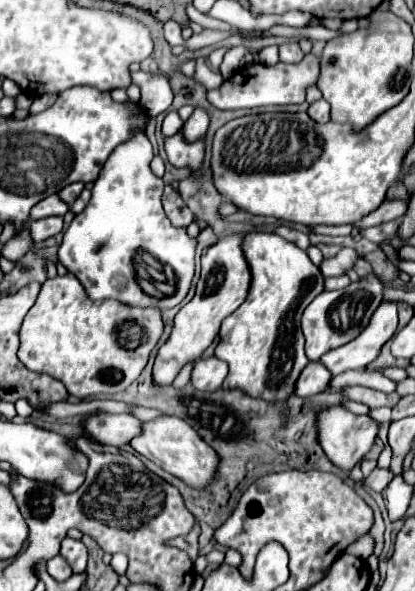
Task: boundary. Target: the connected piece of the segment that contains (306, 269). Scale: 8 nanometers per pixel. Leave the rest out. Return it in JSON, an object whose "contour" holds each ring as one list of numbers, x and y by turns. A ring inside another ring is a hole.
{"contour":[[247,232,243,236,241,250,251,270,251,286,245,302,221,324,219,344,215,356,229,364,229,374,223,382,227,390,243,390,247,396,263,400,283,400,293,394,295,380,299,378,303,366,309,358,303,350,303,332,301,332,301,314,307,304,311,304,325,288,319,268,309,260,309,256,299,250,295,244,289,244,275,232]]}

